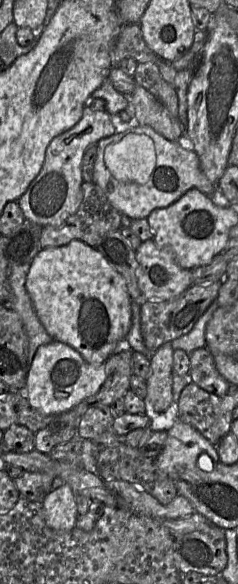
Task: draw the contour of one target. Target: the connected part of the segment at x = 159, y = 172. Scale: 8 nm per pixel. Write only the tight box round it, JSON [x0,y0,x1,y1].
[92,123,216,220]

